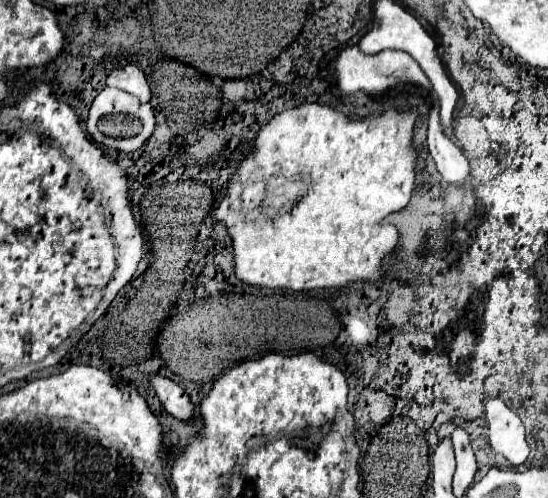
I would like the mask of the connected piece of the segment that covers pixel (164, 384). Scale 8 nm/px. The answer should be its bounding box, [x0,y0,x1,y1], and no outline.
[150,372,194,420]

